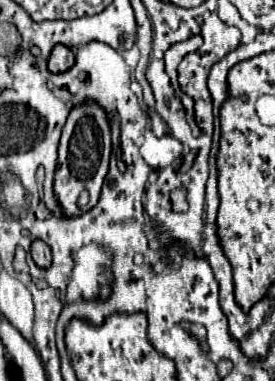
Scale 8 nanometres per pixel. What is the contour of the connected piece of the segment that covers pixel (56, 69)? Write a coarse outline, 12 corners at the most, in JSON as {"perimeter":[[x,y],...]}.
{"perimeter":[[57,44],[49,56],[49,72],[59,74],[75,64],[71,48]]}

